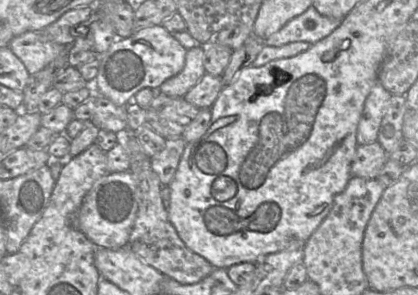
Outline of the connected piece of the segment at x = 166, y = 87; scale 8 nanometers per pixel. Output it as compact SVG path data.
M202 46L187 50L185 66L177 75L166 80L159 90L169 97L184 97L205 75Z

